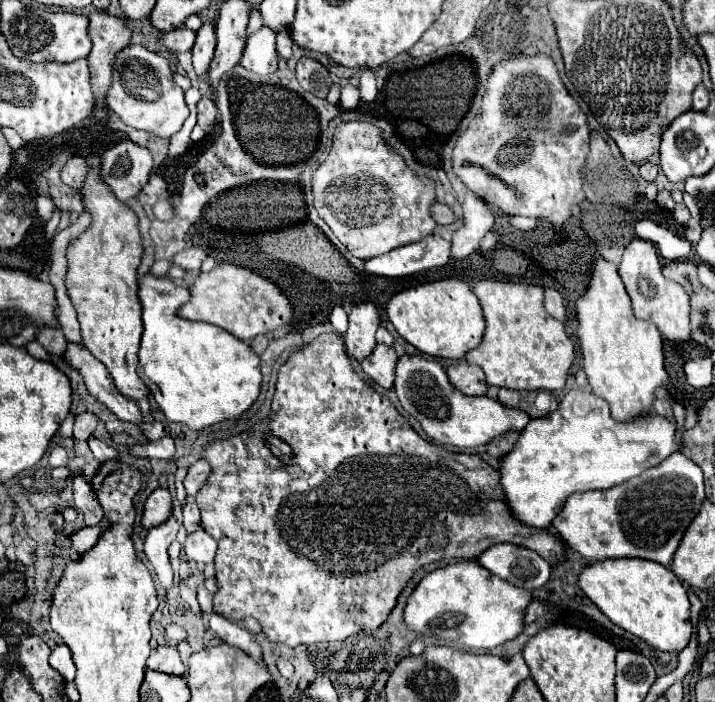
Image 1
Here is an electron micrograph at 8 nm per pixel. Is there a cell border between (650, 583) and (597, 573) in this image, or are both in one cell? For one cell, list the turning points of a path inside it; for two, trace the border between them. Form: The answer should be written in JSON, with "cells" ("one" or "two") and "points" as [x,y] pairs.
{"cells":"one","points":[[641,583]]}

